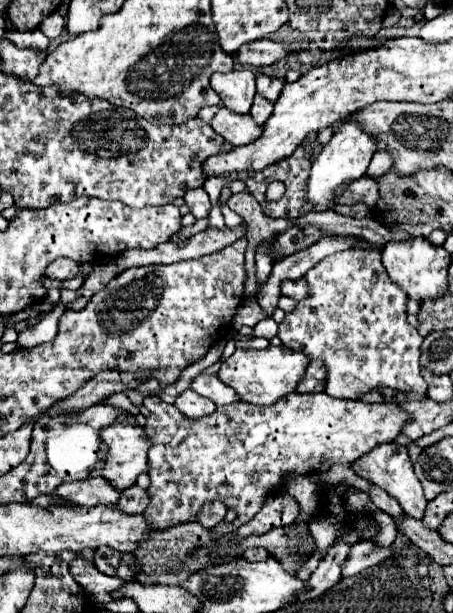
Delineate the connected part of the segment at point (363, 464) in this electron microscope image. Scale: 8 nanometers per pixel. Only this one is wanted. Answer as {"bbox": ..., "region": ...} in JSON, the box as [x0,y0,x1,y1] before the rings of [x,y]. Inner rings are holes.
{"bbox":[352,444,428,520],"region":[[[380,444],[376,446],[372,452],[364,454],[360,458],[360,462],[354,462],[352,464],[352,470],[362,476],[362,478],[368,478],[370,482],[374,482],[376,486],[384,488],[392,498],[398,500],[398,504],[402,506],[404,514],[416,518],[416,520],[422,520],[424,518],[424,510],[428,506],[428,500],[424,498],[424,488],[420,486],[420,480],[416,478],[414,474],[414,468],[412,468],[412,462],[408,458],[408,452],[404,446],[398,446],[398,444]]]}

